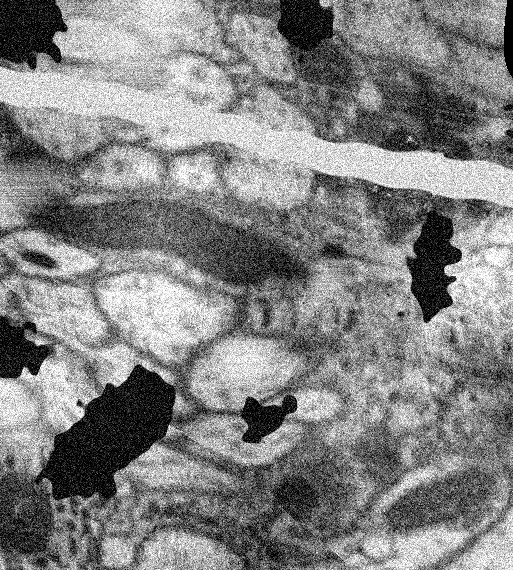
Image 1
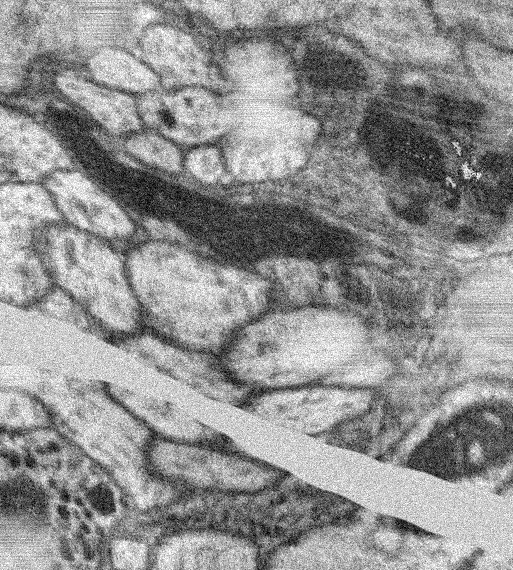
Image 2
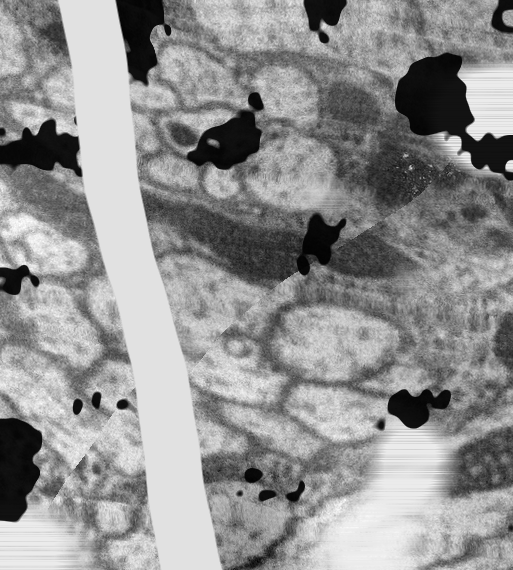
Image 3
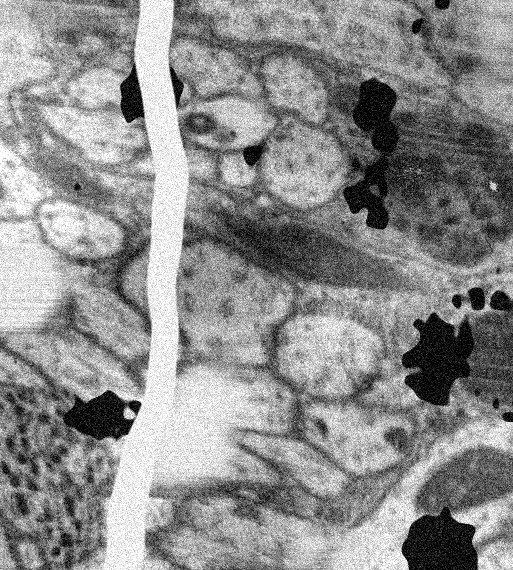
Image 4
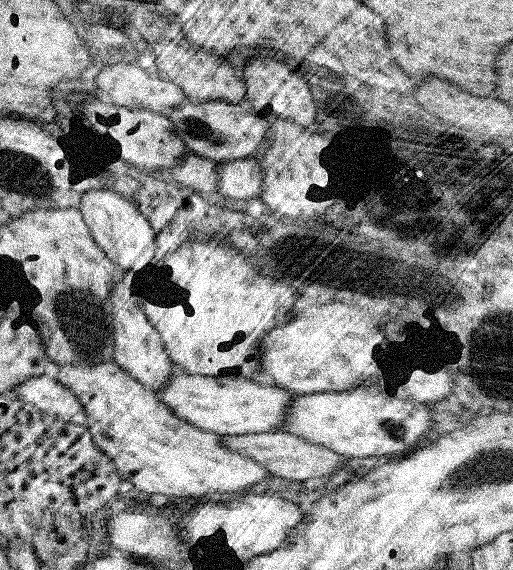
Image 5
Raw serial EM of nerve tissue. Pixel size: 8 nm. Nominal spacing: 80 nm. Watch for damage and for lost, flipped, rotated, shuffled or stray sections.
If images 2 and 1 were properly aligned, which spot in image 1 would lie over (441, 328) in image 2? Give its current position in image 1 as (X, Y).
(418, 365)

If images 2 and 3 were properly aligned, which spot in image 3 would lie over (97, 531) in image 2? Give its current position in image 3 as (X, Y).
(72, 494)

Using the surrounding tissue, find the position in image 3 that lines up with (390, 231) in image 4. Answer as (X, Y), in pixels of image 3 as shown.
(421, 223)

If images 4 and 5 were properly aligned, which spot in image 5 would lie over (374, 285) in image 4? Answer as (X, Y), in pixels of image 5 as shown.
(370, 286)

